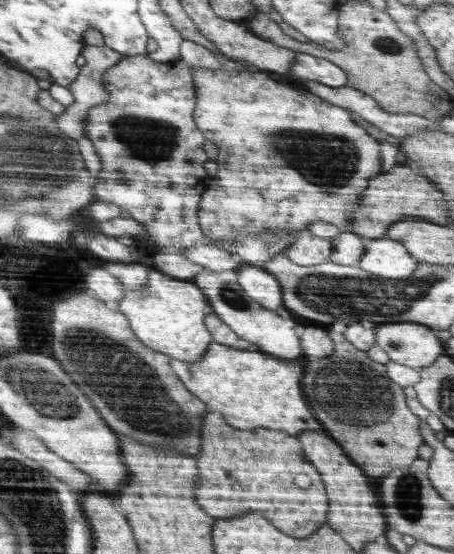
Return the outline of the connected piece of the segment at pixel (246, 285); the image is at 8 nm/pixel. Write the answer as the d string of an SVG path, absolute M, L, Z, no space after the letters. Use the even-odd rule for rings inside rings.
M244 263L236 271L238 283L247 296L273 312L283 306L282 286L274 274L252 263Z

